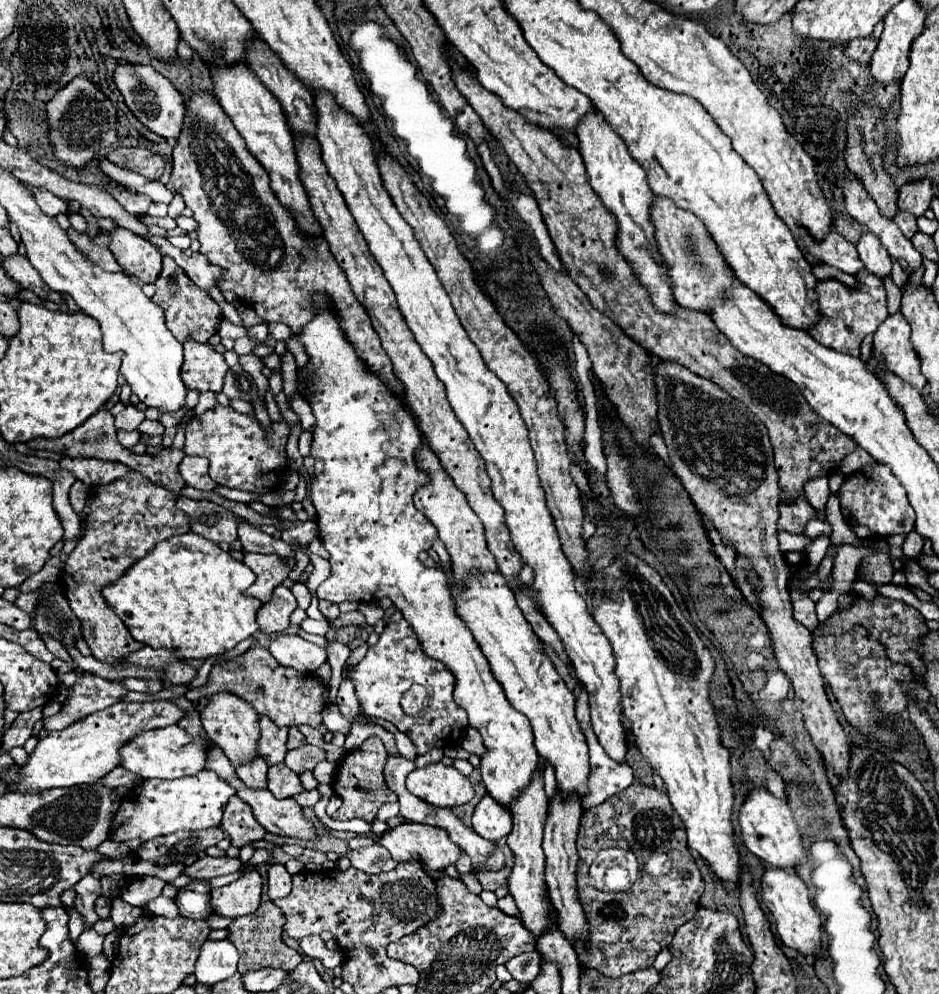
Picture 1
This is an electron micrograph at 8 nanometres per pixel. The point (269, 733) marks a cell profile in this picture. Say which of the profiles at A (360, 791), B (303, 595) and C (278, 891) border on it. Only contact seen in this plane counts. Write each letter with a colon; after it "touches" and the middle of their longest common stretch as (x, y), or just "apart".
A: apart
B: apart
C: apart

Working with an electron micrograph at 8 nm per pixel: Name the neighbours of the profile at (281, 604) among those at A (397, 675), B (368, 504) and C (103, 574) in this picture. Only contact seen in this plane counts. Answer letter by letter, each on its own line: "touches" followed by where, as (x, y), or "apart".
A: apart
B: apart
C: apart

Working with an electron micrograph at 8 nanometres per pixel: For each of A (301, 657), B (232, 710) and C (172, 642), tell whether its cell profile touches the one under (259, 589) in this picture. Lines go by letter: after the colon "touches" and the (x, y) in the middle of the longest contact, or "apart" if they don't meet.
A: apart
B: apart
C: touches (252, 583)

